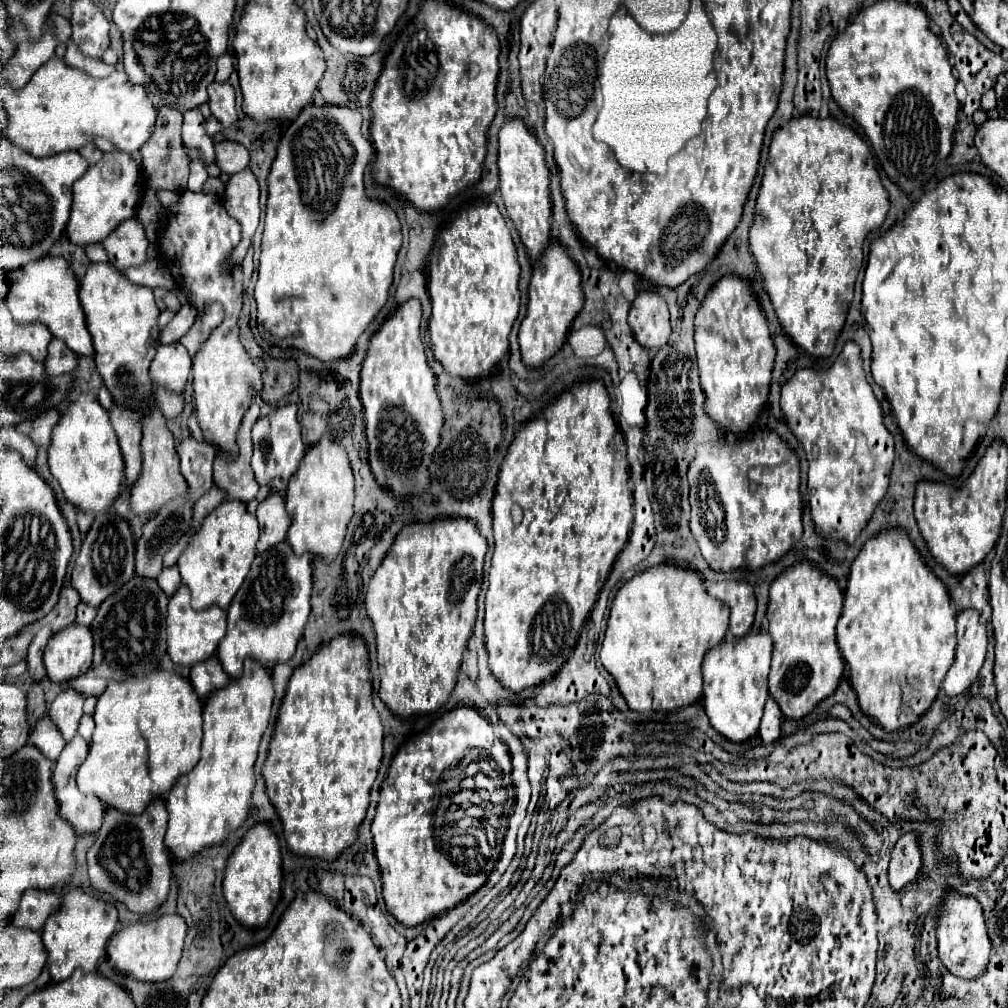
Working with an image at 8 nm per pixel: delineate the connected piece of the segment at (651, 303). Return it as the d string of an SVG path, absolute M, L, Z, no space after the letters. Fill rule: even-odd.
M640 291L632 303L628 323L636 341L648 349L664 347L672 333L668 305L658 293Z

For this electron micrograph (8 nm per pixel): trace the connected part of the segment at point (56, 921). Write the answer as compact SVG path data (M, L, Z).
M70 889L62 895L62 909L50 917L42 929L42 941L48 955L48 971L54 983L66 981L74 969L94 973L100 957L106 955L108 941L118 931L118 911L112 903L86 895L80 889Z

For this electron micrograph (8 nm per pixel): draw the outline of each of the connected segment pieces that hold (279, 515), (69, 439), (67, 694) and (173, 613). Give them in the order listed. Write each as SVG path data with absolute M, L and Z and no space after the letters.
M280 493L268 495L256 511L258 523L260 523L260 539L256 545L256 551L268 551L272 545L278 545L284 541L286 531L290 527L290 517L284 509L284 497Z
M80 395L58 421L52 443L48 447L48 463L52 477L60 483L64 497L78 511L104 513L118 499L124 487L124 457L118 435L110 423L108 411L102 409L94 395Z
M66 687L50 705L50 719L66 741L72 741L76 735L82 717L82 701L84 697L80 693L76 693L72 687Z
M182 585L168 605L168 655L176 665L194 665L214 655L216 645L226 633L226 611L220 607L210 607L196 611L190 605L188 587Z

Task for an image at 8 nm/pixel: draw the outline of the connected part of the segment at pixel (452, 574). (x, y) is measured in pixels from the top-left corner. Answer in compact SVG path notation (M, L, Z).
M436 519L432 523L408 525L408 529L396 537L396 545L388 551L388 557L384 557L380 567L374 571L364 603L376 631L380 671L378 695L396 717L408 719L418 713L436 711L448 701L476 621L476 601L484 575L484 555L486 541L472 521Z

